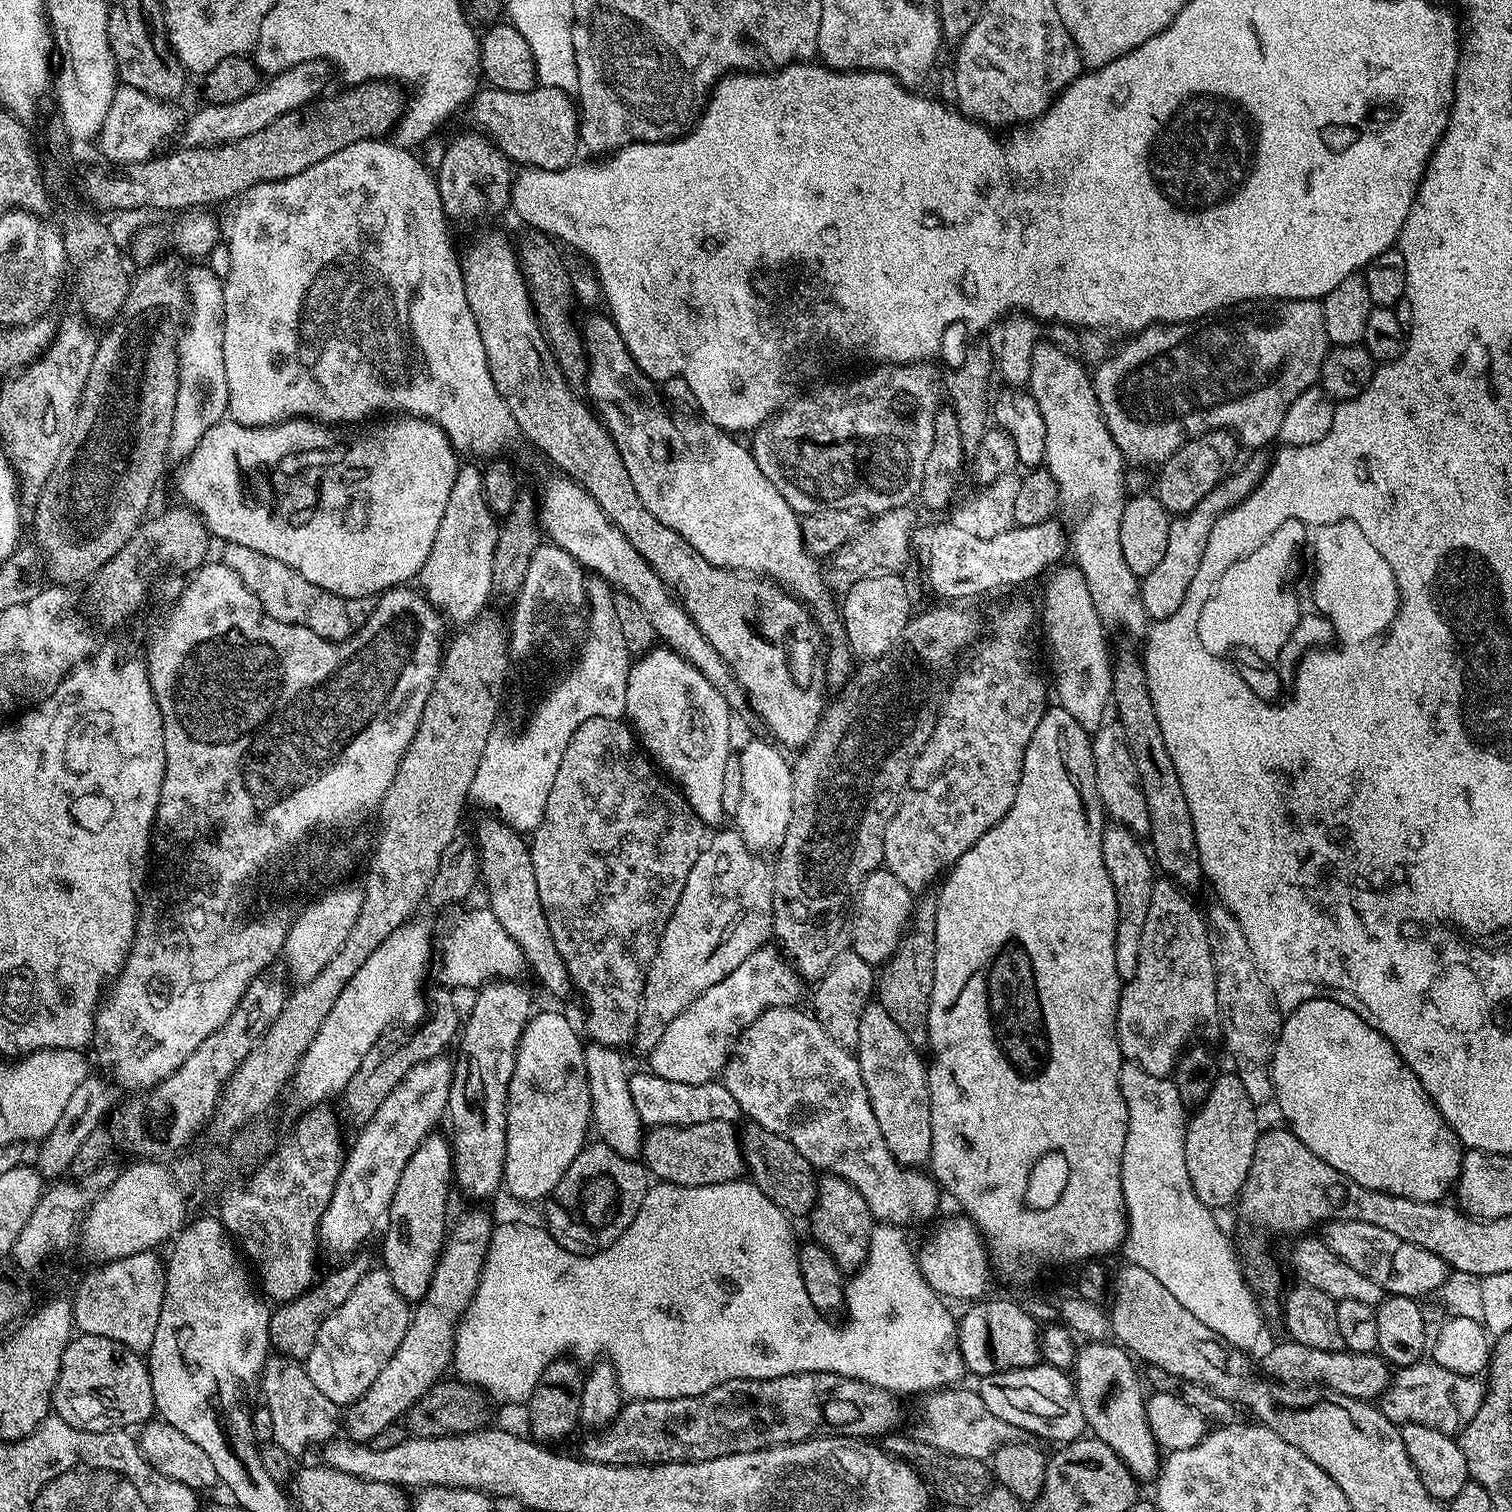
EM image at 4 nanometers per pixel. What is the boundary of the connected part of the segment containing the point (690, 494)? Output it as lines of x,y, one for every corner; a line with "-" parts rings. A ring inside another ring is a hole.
607,315
583,317
584,332
582,328
582,343
584,345
584,355
586,357
586,393
587,399
590,401
591,407
594,409
595,415
604,426
604,431
608,433
622,462
626,466
626,474
630,474
630,482
634,482
634,490
638,494
638,498
642,498
642,506
646,506
646,510
654,518
658,518
660,524
666,525
670,530
674,530
694,551
702,556
706,562
713,564
718,568
729,568
733,572
741,574
751,574
761,578
767,578
773,584
779,584
784,591
796,597
801,604
805,605
813,617
818,621
819,627
822,629
825,637
840,641
844,640
844,630
841,621
837,619
838,608
834,603
832,605
832,596
828,593
828,584
824,581
824,576
820,573
821,561
817,557
808,552
804,546
803,530
801,521
798,519
798,513
794,511
786,502
786,498
782,498
782,494
778,494
778,490
774,490
774,486
766,478
766,474
762,474
762,470
758,470
758,466
754,462
751,451
747,447
744,448
739,444
739,439
733,438
723,428
716,428
713,424
705,422
703,419
697,420
675,420
668,413
668,408
664,405
664,400
655,392
653,381
647,379
643,372
636,367
632,360
628,348
622,342
622,338
618,334
618,330
612,325
611,319

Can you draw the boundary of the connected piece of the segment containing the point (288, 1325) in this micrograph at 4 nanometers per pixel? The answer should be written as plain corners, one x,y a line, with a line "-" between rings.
364,1250
357,1251
344,1263
348,1262
349,1264
342,1265
337,1272
330,1273
325,1280
317,1279
301,1296
277,1303
271,1309
268,1318
268,1342
279,1355
288,1356
291,1360
307,1361
310,1350
314,1350
318,1330
322,1330
322,1322
326,1322
326,1318
330,1318
330,1314
334,1314
334,1310
338,1310
338,1306
346,1302
346,1298
350,1298
354,1286
362,1282
370,1267
370,1261

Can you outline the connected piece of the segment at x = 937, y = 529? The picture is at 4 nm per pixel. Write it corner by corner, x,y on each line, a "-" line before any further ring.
1053,518
1042,522
1038,526
1025,528
1013,526
1007,532
998,534
994,538
978,538
976,533
967,527
955,528
952,524
928,524
917,527
912,534
912,547
915,555
920,556
924,563
924,572
928,575
928,584
936,596
941,596
944,602
964,602
967,596
980,596
983,592
996,592
999,588
1012,588
1015,584
1024,584
1044,571
1055,569
1063,556
1070,552
1070,536
1059,524
1059,519

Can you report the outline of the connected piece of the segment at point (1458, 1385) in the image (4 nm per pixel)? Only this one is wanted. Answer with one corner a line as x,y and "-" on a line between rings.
1417,1362
1396,1368
1391,1373
1390,1383
1379,1397
1378,1409
1397,1426
1421,1424
1439,1432
1456,1434
1471,1422
1480,1409
1485,1387
1485,1381
1476,1376
1454,1374
1431,1362

